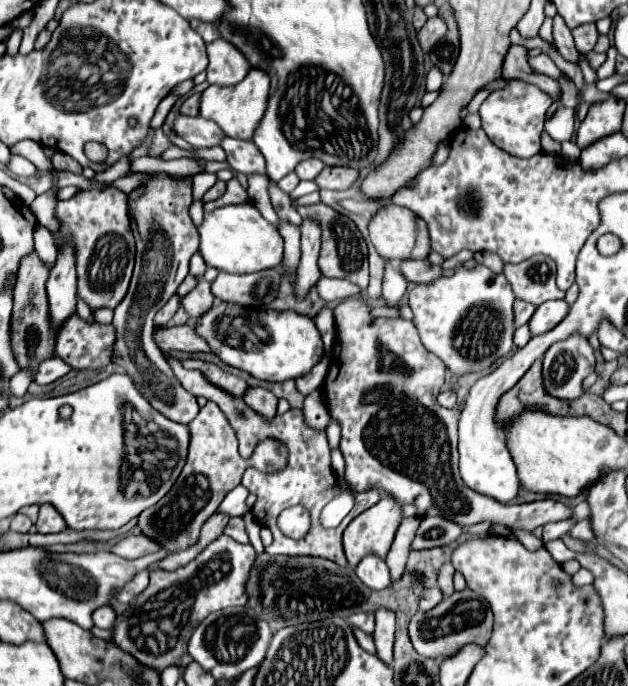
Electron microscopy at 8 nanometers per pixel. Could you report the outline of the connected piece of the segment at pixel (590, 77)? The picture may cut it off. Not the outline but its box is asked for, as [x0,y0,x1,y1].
[578,54,596,84]

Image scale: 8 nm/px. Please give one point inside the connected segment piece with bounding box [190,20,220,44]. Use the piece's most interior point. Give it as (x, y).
(208, 32)

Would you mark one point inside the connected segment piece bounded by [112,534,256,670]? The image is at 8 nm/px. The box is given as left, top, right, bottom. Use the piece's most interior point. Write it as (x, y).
(155, 627)

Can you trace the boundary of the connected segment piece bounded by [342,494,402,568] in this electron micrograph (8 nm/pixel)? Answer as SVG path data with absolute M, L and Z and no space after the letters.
M384 494L376 506L364 510L344 530L342 542L348 564L354 568L370 552L384 558L400 522L402 506Z

